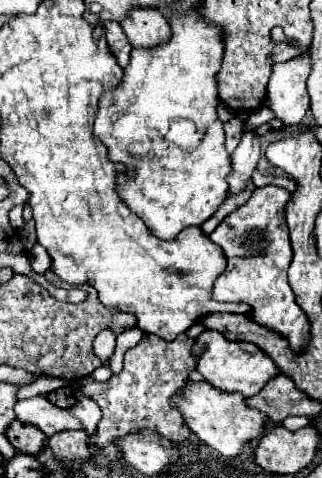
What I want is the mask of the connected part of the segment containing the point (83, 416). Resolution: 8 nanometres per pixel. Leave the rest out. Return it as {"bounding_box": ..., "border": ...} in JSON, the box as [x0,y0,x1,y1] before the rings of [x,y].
{"bounding_box":[71,382,101,434],"border":[[[75,382],[73,388],[75,388],[75,394],[77,394],[77,404],[71,408],[71,414],[81,420],[81,426],[87,434],[95,434],[97,424],[101,420],[101,410],[91,398],[87,398],[79,392],[79,382]]]}

